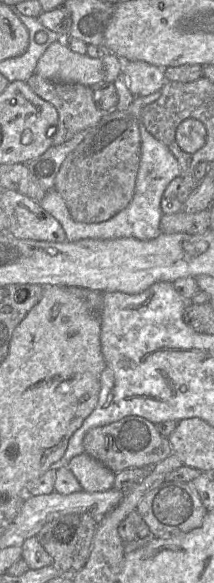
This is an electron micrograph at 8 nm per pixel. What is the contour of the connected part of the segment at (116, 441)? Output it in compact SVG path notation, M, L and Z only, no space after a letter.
M136 415L126 416L111 424L90 429L84 436L83 447L84 453L116 474L129 468L150 467L151 469L173 453L169 439L160 434L156 424Z

